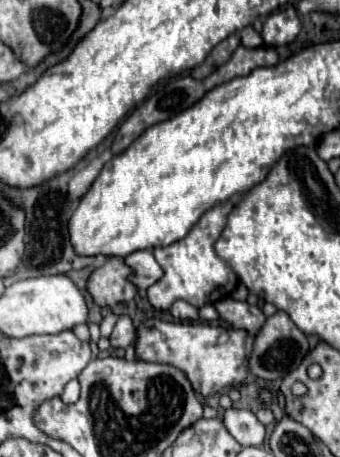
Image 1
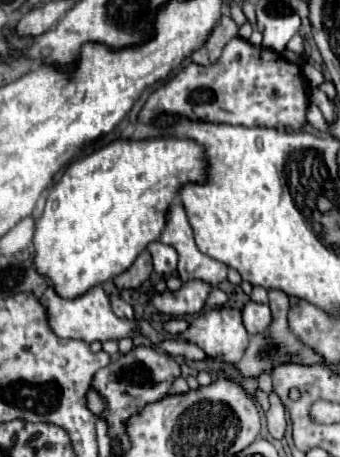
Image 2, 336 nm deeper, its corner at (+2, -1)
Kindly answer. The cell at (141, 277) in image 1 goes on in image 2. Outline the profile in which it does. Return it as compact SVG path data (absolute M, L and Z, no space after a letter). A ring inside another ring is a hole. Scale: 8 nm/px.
M152 242L148 244L148 250L152 254L154 260L154 272L160 276L170 276L176 272L176 264L178 264L178 254L172 246L166 246L162 242Z

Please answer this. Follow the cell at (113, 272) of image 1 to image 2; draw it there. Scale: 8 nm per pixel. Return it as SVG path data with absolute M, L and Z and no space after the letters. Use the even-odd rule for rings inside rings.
M144 250L142 254L134 260L134 264L126 272L122 272L120 276L114 278L114 284L118 288L132 288L134 290L134 288L140 288L144 284L144 280L150 278L150 274L152 274L152 258L150 258L148 250Z

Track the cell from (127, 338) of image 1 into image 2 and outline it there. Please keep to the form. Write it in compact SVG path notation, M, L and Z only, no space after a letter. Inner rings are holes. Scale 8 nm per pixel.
M110 294L110 304L112 304L112 310L116 316L122 316L122 318L134 318L134 312L132 312L132 306L118 294Z

